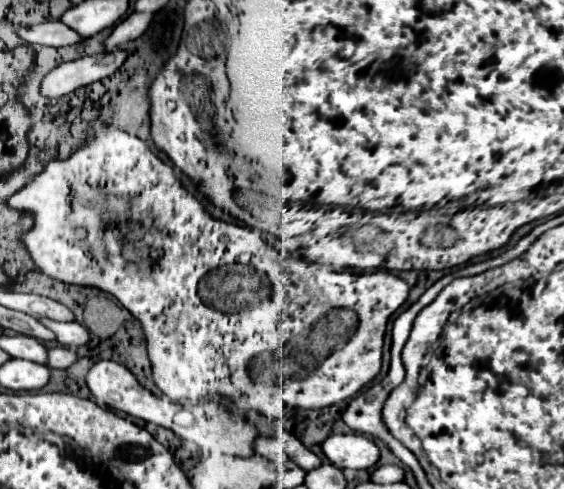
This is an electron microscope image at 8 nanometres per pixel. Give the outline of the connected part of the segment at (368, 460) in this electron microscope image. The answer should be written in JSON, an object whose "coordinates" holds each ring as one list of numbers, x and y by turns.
{"coordinates":[[330,434,322,442,322,452,330,464,350,470,372,468,380,456,378,446,360,434]]}

